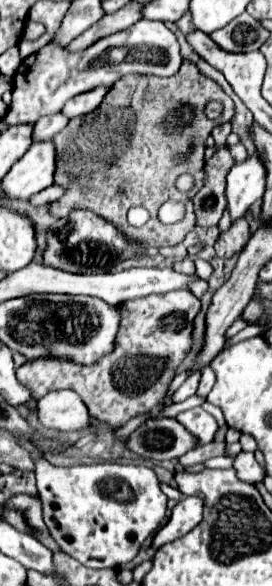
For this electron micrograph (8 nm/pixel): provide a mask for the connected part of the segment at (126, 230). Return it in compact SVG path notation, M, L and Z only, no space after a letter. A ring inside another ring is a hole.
M191 62L181 64L179 72L171 78L157 76L123 76L113 88L105 94L101 106L81 118L69 120L69 124L53 138L53 146L57 152L57 168L55 168L55 184L59 184L65 194L61 200L49 204L49 212L57 218L67 218L73 210L91 210L97 216L111 222L125 238L135 236L131 240L135 256L141 256L149 248L161 248L169 244L177 244L191 232L195 226L195 214L191 198L203 184L203 152L205 140L217 124L229 122L233 116L233 100L221 90L221 86L199 74L197 66ZM217 100L223 104L223 114L217 120L205 116L205 104ZM189 102L197 108L197 118L191 128L181 134L167 134L163 128L163 120L177 104ZM175 154L187 154L185 164L175 164ZM183 172L195 178L195 186L187 192L179 192L175 186L177 176ZM169 198L185 204L185 218L179 226L167 226L159 220L159 208ZM131 206L143 206L149 210L149 222L141 228L135 228L127 222L127 212Z

